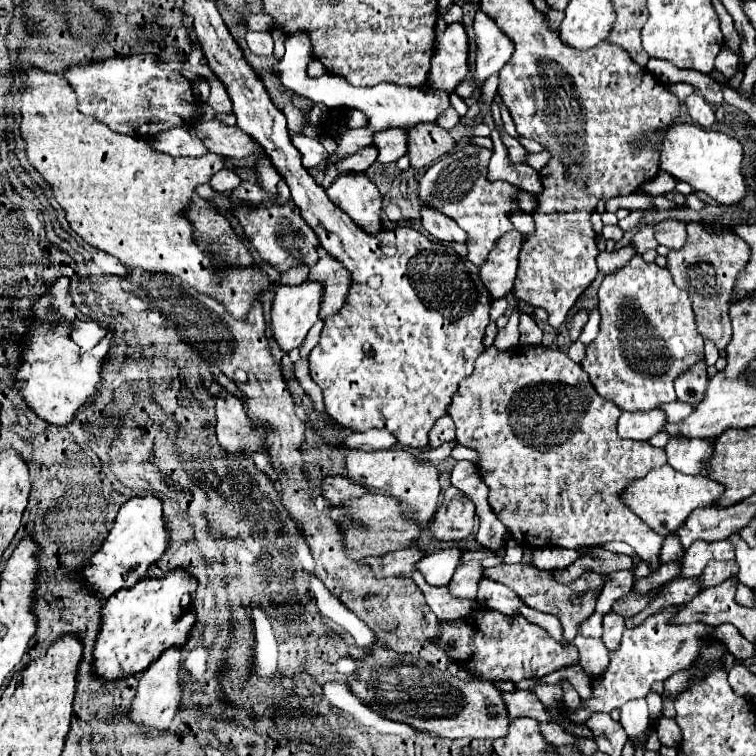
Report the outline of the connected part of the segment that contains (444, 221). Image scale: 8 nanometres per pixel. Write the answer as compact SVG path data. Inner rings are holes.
M429 205L421 207L421 225L431 237L435 237L437 241L443 241L443 243L467 239L463 235L463 229L455 221L451 221L451 217L443 215L441 211L437 211Z

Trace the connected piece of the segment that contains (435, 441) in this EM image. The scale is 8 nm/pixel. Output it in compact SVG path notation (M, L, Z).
M443 415L441 419L437 419L437 423L433 425L433 429L429 431L429 445L431 447L439 447L445 441L455 439L455 423L449 415Z

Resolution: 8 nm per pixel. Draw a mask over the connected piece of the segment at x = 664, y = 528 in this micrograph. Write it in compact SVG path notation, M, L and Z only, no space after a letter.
M663 465L655 471L649 471L643 479L631 483L631 487L627 487L627 493L623 493L623 499L627 505L631 505L631 511L635 511L655 533L665 537L677 531L687 521L691 511L715 505L723 491L723 485L709 475L683 475L669 465Z

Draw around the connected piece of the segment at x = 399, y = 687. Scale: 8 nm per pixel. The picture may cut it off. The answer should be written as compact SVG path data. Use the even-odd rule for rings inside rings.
M381 643L375 645L375 649L371 651L371 655L365 661L357 661L357 673L369 685L369 699L365 703L369 705L369 701L373 701L369 705L373 711L377 711L381 717L407 723L421 731L429 731L431 735L439 735L445 739L459 739L459 737L497 739L497 737L507 735L507 731L513 723L513 719L507 713L507 705L505 705L499 689L493 683L479 681L479 679L461 681L457 677L451 677L449 671L439 671L423 659L413 659L409 655L395 653L387 647L383 647ZM491 707L495 709L495 713L489 713Z

